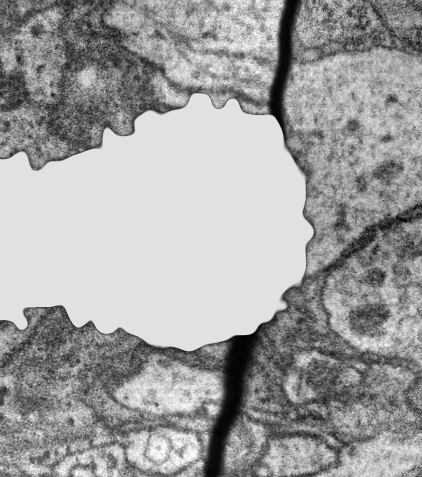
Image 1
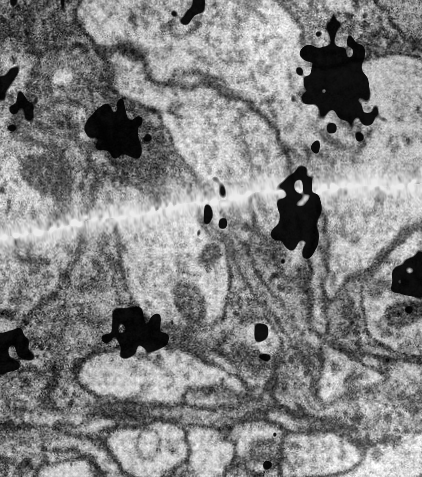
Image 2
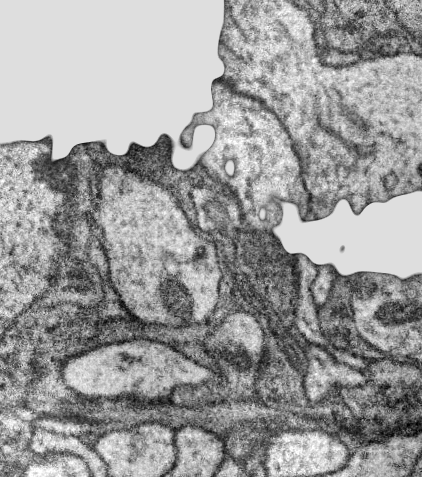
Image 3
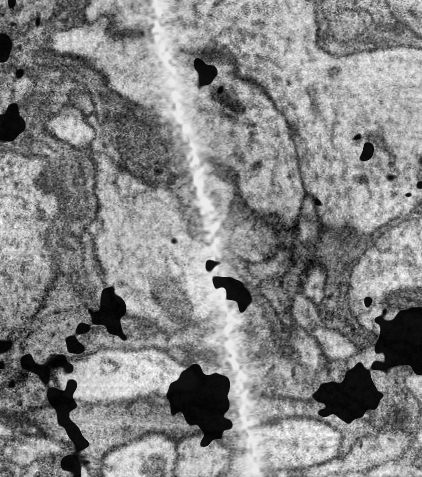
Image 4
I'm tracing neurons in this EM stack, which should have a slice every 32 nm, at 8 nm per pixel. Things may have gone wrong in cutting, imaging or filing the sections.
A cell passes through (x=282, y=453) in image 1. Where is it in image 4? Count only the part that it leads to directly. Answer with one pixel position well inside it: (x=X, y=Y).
(x=297, y=444)

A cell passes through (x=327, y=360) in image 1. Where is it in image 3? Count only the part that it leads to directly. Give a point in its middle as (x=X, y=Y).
(x=325, y=376)

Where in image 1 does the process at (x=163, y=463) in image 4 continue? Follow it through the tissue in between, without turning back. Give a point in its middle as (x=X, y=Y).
(x=165, y=450)

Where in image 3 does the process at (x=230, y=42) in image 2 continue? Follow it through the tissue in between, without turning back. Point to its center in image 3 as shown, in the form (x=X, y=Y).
(x=376, y=139)

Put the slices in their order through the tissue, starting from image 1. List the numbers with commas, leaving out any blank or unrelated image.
1, 2, 3, 4

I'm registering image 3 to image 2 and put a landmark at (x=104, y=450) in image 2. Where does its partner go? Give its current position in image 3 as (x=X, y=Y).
(x=94, y=451)

